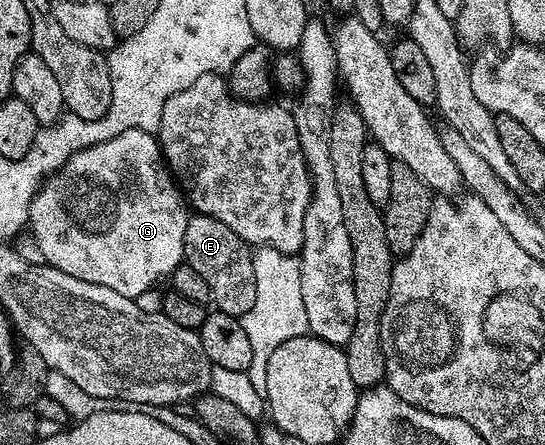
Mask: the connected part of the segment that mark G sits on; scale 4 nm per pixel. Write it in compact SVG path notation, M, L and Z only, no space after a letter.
M127 130L110 140L76 151L55 174L45 178L43 186L33 196L26 226L38 244L41 259L47 265L66 272L66 276L78 276L78 280L86 280L86 284L102 284L102 288L114 288L114 292L122 292L122 296L140 300L159 278L167 279L174 272L174 268L184 262L184 241L189 217L190 210L186 205L186 199L161 155L159 141L141 130Z

